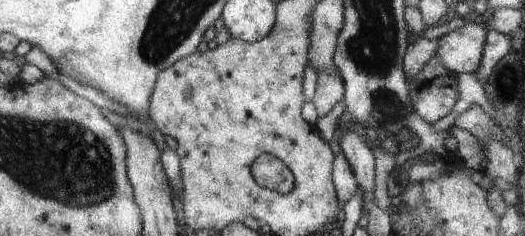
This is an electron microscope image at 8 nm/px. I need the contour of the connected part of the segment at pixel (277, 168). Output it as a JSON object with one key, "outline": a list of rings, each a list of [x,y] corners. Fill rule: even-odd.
{"outline":[[[262,154],[251,170],[259,185],[281,194],[289,194],[297,185],[290,166],[272,154]]]}

